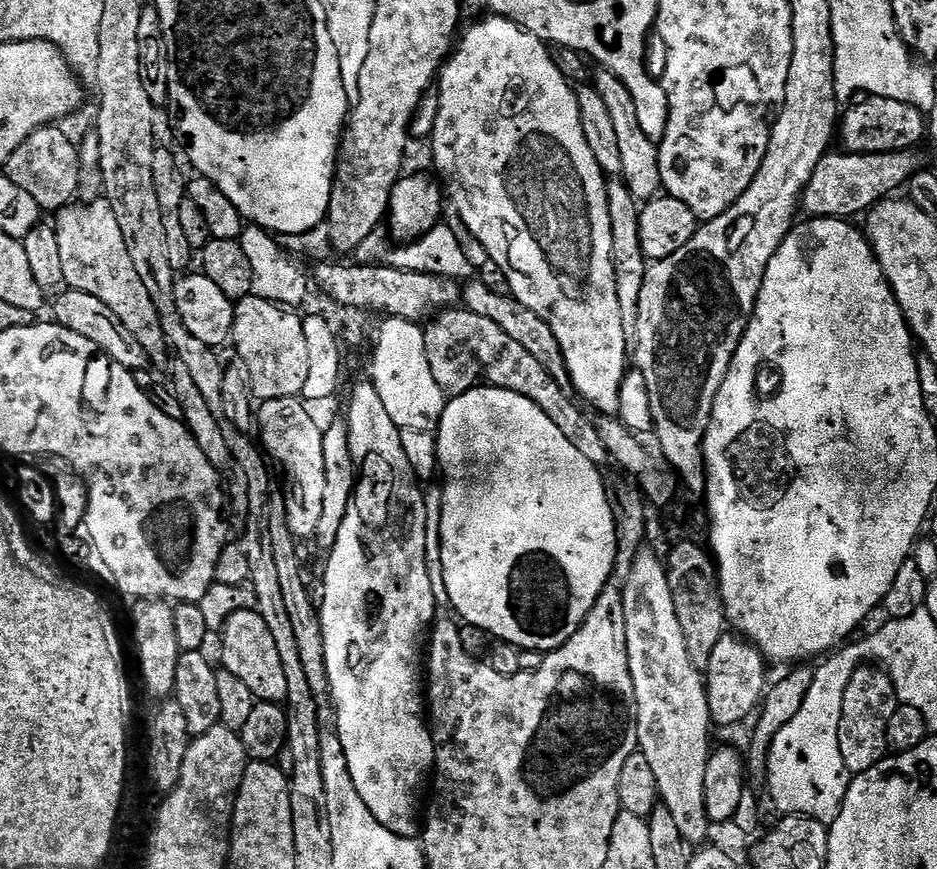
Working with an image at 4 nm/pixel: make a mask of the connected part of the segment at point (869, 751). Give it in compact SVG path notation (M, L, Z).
M861 666L856 669L842 698L842 718L838 726L838 746L842 750L842 762L846 762L849 773L870 770L870 766L889 755L886 726L890 726L890 718L896 707L896 688L892 685L892 679L888 677L887 672L872 666Z

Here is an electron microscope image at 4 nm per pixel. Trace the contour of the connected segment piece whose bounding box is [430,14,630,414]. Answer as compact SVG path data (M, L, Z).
M491 14L485 15L484 20L480 20L477 24L472 24L468 29L463 29L462 35L459 37L458 43L455 45L454 51L447 57L446 63L441 67L438 73L438 95L440 105L438 106L438 118L434 124L434 130L430 137L430 145L432 144L432 160L436 163L435 171L438 173L439 179L442 181L442 187L446 193L447 199L450 201L451 207L456 209L456 213L462 218L462 222L466 222L466 226L470 226L470 234L474 234L474 238L478 238L478 242L482 242L482 246L486 246L489 260L493 260L502 268L506 278L510 282L510 290L512 297L518 302L522 302L522 306L526 306L526 310L534 310L534 314L538 314L538 318L542 318L542 322L546 322L546 326L550 326L550 330L554 330L554 338L558 338L558 346L562 346L562 358L564 365L568 371L568 376L572 379L572 388L577 392L582 399L588 404L593 404L600 414L616 414L620 410L620 384L624 381L626 369L630 364L630 356L624 351L629 351L630 344L626 339L626 333L622 326L622 310L618 310L618 290L616 289L616 279L614 278L614 262L612 261L612 231L610 230L610 210L608 209L608 180L604 175L604 171L598 166L598 161L594 159L594 154L590 150L590 145L586 143L586 134L582 134L582 114L578 106L578 98L576 97L576 88L568 79L563 76L562 70L555 65L554 58L550 51L549 45L543 40L539 40L534 34L527 32L522 26L518 26L512 20L507 20L501 16Z

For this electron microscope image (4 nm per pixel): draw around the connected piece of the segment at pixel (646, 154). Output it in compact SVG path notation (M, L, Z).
M597 71L594 86L602 94L602 102L610 109L610 119L614 121L614 131L618 137L618 147L622 153L620 176L637 202L647 202L662 192L660 183L660 150L657 141L646 138L642 126L638 126L638 109L634 107L634 98L630 90L612 72Z

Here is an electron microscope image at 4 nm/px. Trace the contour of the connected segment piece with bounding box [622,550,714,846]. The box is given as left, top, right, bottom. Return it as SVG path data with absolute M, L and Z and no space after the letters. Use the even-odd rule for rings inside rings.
M637 551L627 573L629 576L622 583L626 610L626 650L630 658L630 678L634 678L638 750L646 754L646 762L650 762L654 769L663 807L670 810L682 838L689 846L704 846L709 843L710 829L706 814L706 766L710 755L708 731L713 731L714 725L710 718L710 706L706 702L704 677L690 662L686 636L678 623L678 610L674 610L674 594L670 594L665 561L661 557L659 560L652 552L644 551Z

